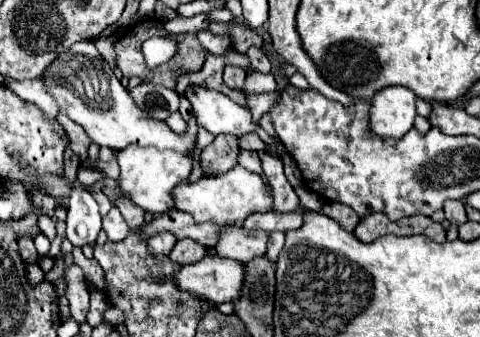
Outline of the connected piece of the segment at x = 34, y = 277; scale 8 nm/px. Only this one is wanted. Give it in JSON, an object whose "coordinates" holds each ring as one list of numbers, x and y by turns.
{"coordinates":[[25,264,25,270,27,270,27,282,31,286,35,286,43,280,43,270,39,268,39,264]]}

